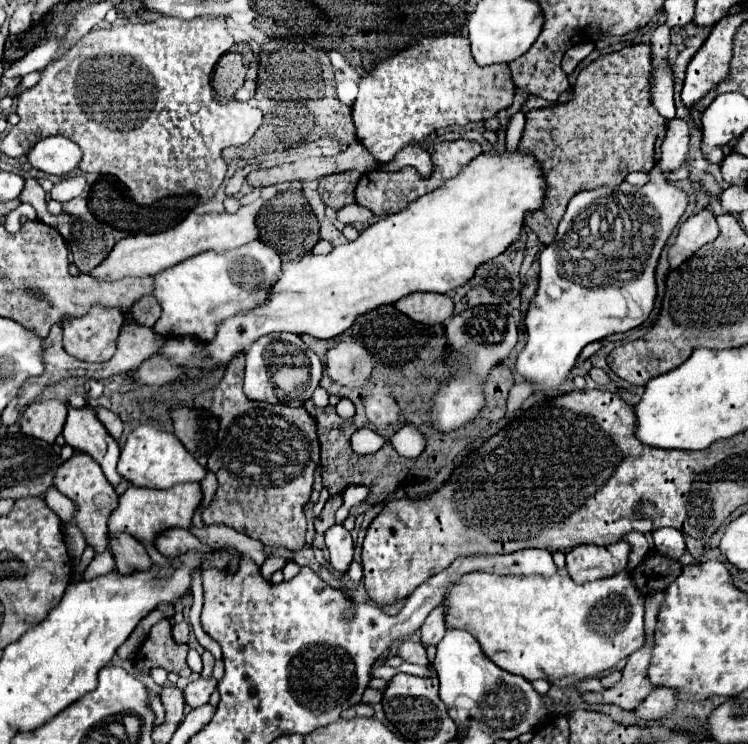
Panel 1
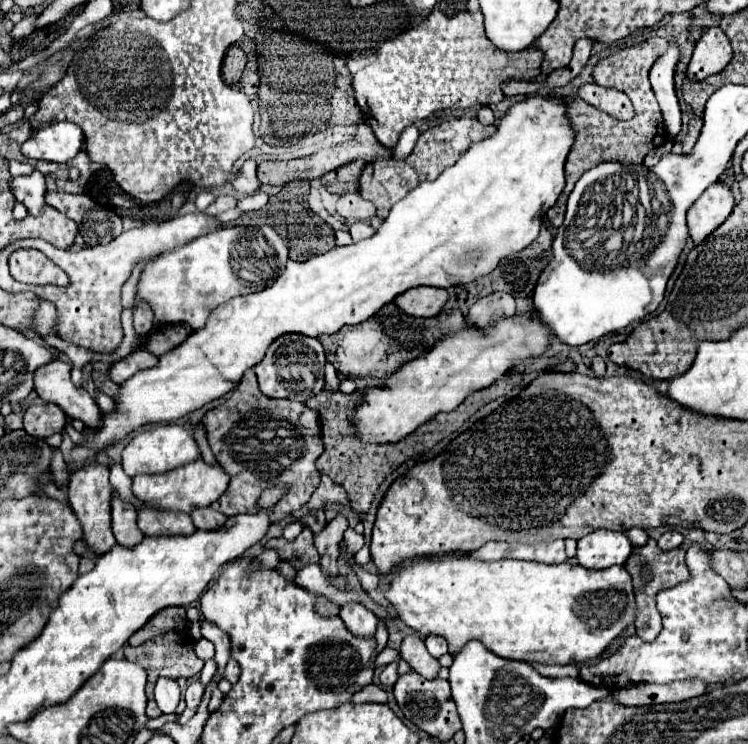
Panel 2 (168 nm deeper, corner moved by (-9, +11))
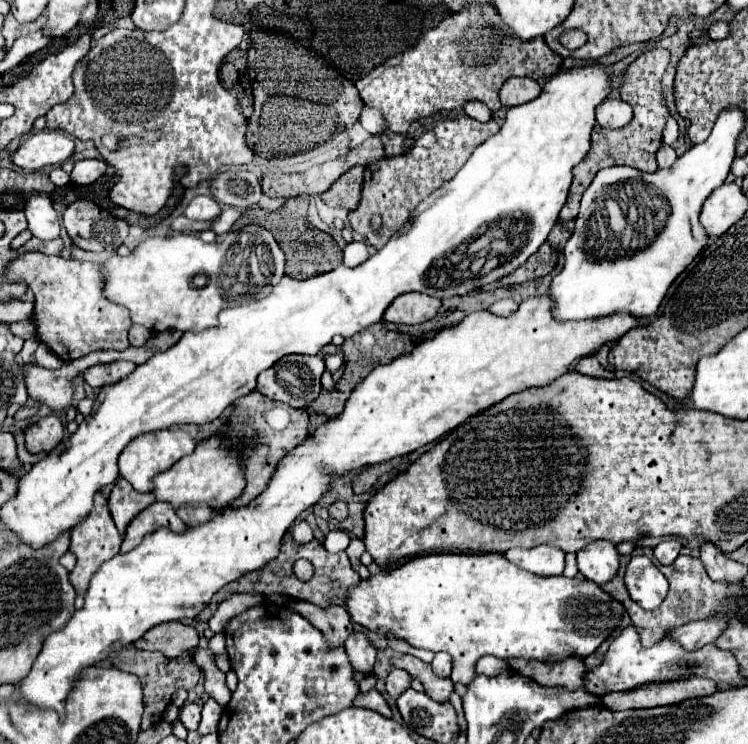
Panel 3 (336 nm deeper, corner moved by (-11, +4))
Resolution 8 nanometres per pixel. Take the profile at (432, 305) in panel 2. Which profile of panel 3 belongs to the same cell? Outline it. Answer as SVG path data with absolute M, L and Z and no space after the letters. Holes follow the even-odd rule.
M408 294L398 296L392 302L392 308L384 312L384 320L392 324L422 324L436 316L440 308L440 300L424 294Z

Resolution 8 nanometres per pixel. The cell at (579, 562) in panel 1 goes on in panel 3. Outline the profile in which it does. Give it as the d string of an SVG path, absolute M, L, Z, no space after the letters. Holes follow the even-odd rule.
M596 540L588 546L584 546L578 554L578 570L584 578L604 584L612 580L618 572L618 552L616 546L608 540Z

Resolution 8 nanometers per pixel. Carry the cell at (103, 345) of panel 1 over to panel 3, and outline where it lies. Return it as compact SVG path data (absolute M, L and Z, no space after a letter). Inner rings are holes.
M30 252L10 262L6 268L6 276L10 280L22 280L34 290L36 302L34 302L34 312L32 312L32 322L36 324L36 338L44 346L48 346L48 350L52 350L60 360L68 362L68 360L82 358L96 350L126 350L130 346L128 344L128 330L132 326L130 312L124 306L118 306L104 298L104 292L102 292L104 280L102 280L100 264L64 260L60 256L42 256L42 254Z

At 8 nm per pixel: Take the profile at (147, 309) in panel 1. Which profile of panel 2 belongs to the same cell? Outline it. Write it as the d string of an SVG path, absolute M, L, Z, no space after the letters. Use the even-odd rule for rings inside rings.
M146 301L136 303L136 307L134 307L134 329L138 335L140 333L146 335L152 331L152 319L154 319L152 313L154 311L150 309L150 305L146 305Z

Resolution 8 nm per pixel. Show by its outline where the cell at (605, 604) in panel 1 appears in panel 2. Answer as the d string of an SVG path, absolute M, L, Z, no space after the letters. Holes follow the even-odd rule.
M422 559L394 575L386 599L414 631L444 635L451 655L466 641L478 639L504 659L544 665L596 661L636 617L632 579L622 565L592 571L570 561L546 565L516 559Z

